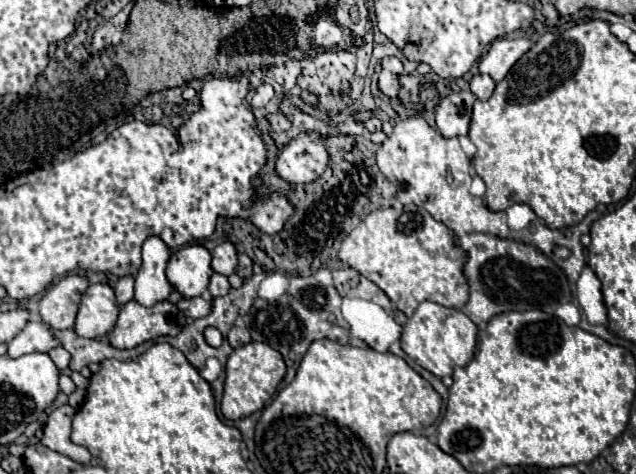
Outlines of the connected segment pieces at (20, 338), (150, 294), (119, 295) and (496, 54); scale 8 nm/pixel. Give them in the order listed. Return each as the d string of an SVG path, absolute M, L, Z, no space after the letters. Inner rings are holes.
M35 320L27 322L27 326L11 342L7 342L7 356L19 358L31 352L49 352L55 346L59 346L59 342L53 338L49 326L41 320Z
M151 236L143 244L143 264L135 276L135 300L145 306L153 306L171 294L171 284L165 278L165 264L169 260L169 248L157 236Z
M123 276L115 284L115 304L121 306L129 300L133 300L133 276Z
M515 38L515 40L495 40L489 52L481 58L479 70L489 74L495 82L501 82L511 66L525 54L533 42L529 38Z

